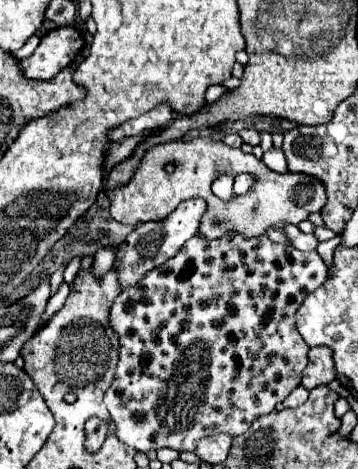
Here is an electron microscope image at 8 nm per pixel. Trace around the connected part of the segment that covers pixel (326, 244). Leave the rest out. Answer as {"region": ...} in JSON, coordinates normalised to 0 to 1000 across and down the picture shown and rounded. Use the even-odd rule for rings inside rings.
{"region":[[[941,501],[936,510],[919,510],[919,514],[897,514],[891,527],[885,527],[885,535],[891,535],[897,548],[902,548],[902,557],[908,557],[913,569],[919,569],[919,591],[936,586],[936,552],[930,552],[930,539],[936,539],[936,527],[947,522],[947,510],[953,510],[953,501]]]}

